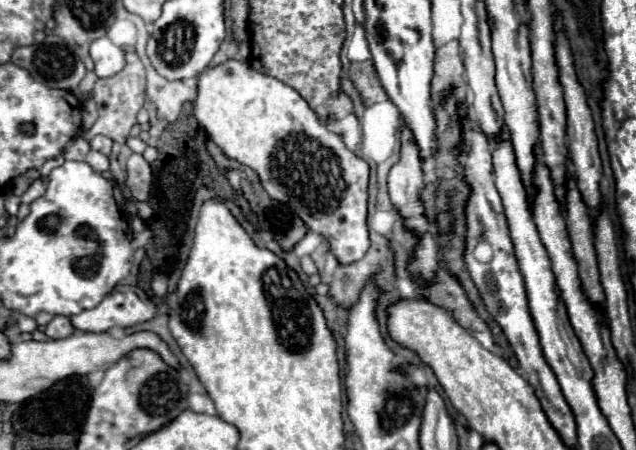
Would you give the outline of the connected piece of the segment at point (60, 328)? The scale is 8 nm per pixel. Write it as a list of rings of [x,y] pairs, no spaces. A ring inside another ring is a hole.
[[[57,315],[57,317],[53,317],[53,321],[45,327],[45,333],[47,333],[51,339],[65,339],[65,337],[69,337],[69,335],[75,333],[75,327],[71,325],[69,317]]]

